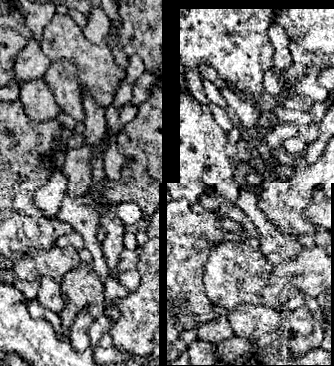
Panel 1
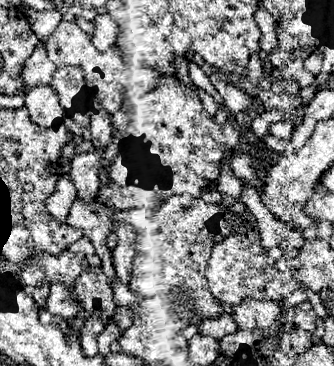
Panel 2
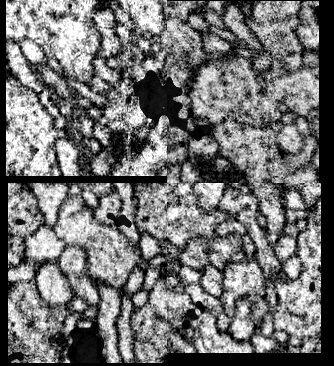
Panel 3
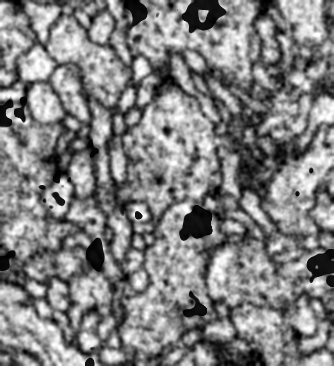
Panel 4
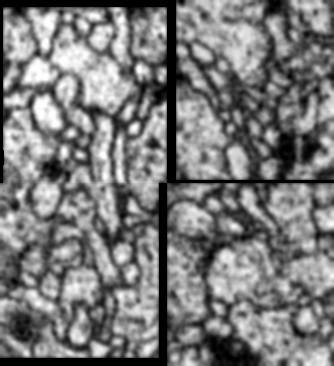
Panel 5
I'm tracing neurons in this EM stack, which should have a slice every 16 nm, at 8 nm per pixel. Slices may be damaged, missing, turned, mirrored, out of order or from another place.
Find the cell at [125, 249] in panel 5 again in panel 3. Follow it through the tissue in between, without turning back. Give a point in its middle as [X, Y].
[287, 247]

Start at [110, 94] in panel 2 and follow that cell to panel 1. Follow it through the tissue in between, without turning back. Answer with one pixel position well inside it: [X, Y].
[99, 74]

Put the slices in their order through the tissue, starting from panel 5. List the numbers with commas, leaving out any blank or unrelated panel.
5, 3, 4, 1, 2

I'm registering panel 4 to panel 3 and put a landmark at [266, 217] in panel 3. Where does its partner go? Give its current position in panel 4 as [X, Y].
[112, 231]

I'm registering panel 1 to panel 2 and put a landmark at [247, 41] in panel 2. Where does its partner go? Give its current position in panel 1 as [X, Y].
[260, 57]

